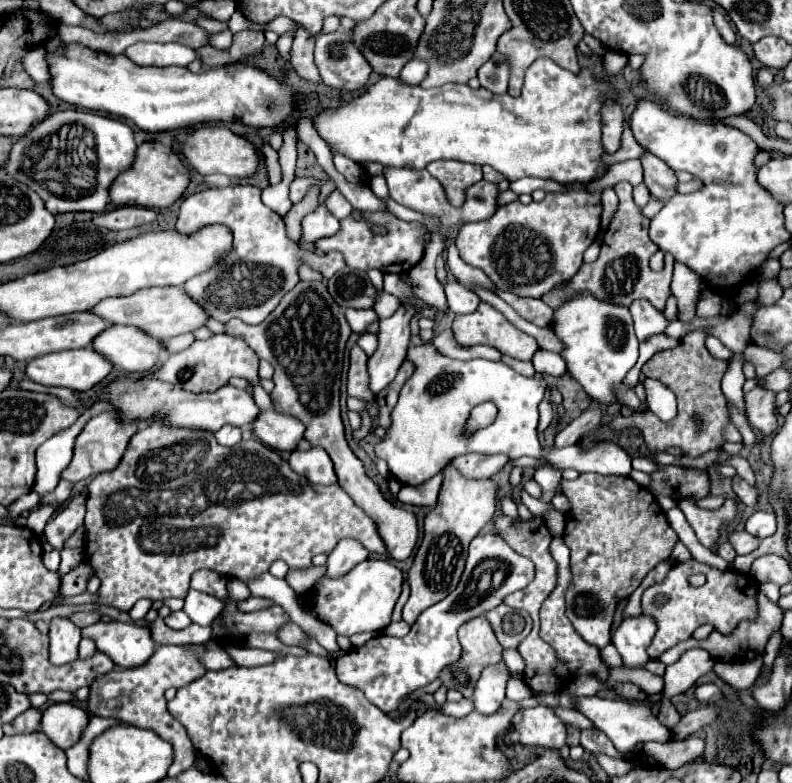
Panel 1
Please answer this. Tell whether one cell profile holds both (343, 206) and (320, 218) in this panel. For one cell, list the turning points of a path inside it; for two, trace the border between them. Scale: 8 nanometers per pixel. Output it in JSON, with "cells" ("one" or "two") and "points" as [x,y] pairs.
{"cells":"two","points":[[336,190],[334,190],[334,192],[332,192],[326,198],[325,205],[326,208],[332,213],[332,216],[335,216],[340,221]]}

